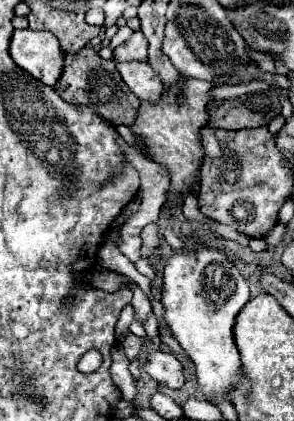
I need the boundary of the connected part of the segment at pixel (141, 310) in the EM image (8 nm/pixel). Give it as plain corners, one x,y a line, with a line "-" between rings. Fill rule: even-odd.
132,283
130,287
132,287
132,293
134,293
132,305
134,305
134,309
136,309
136,319
138,319
138,323
144,323
144,321
152,315
152,303
150,303
150,299
136,287
136,283

